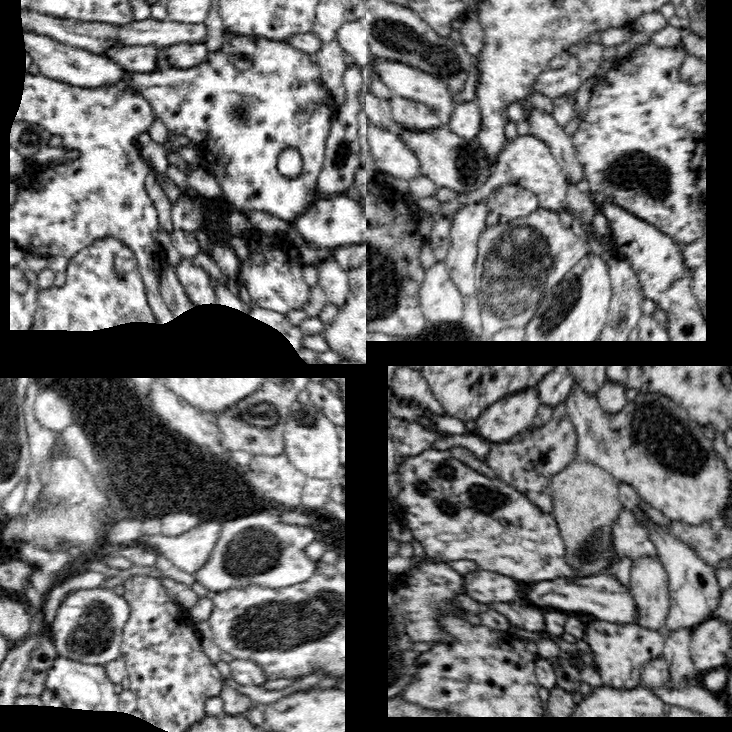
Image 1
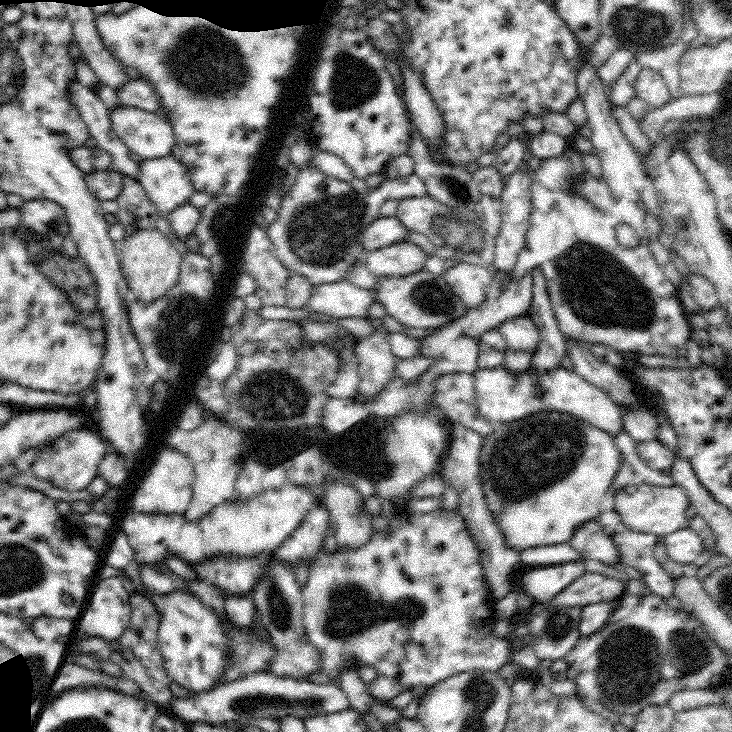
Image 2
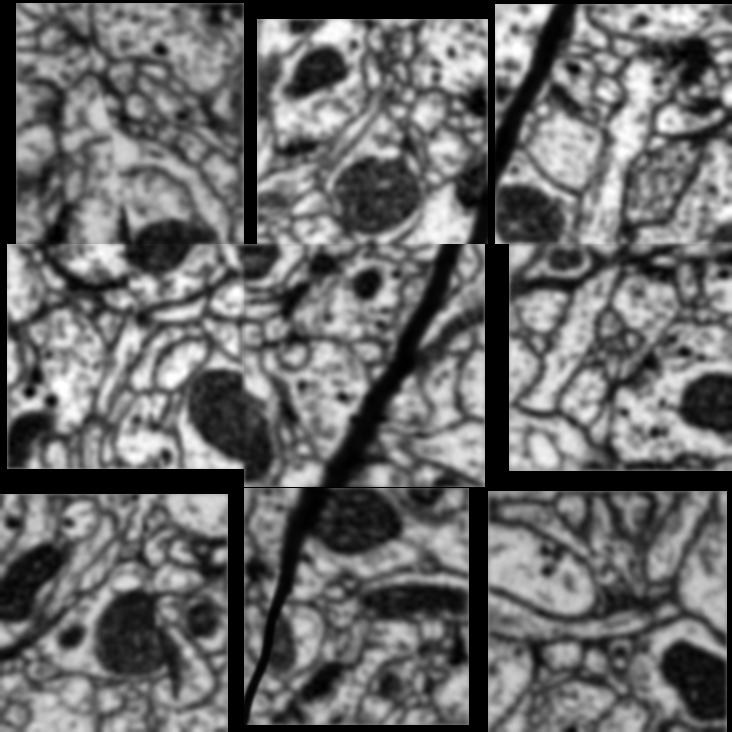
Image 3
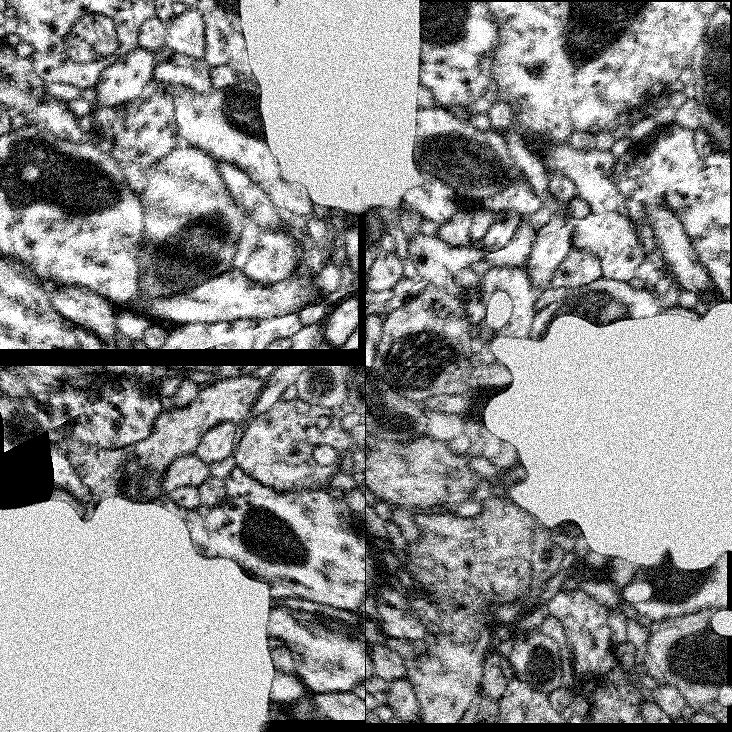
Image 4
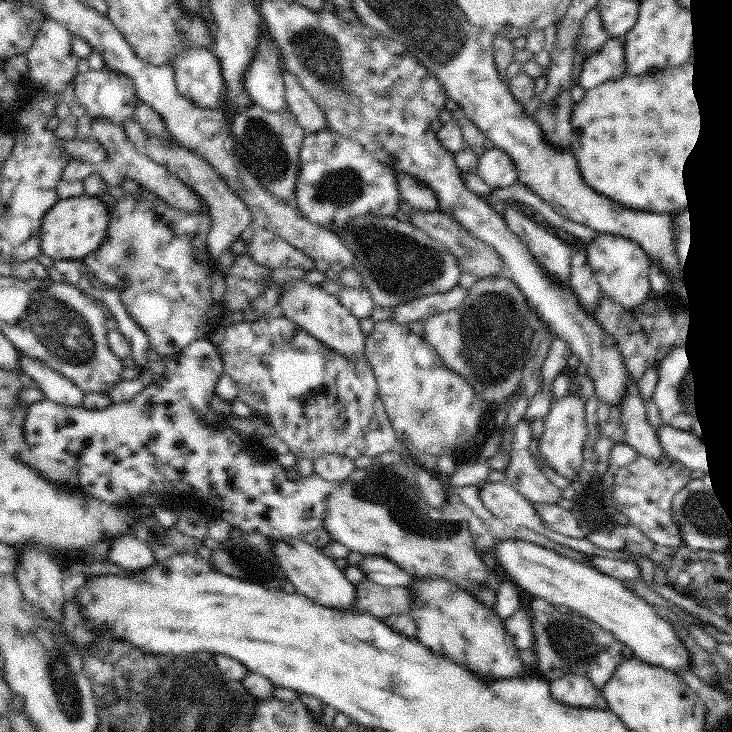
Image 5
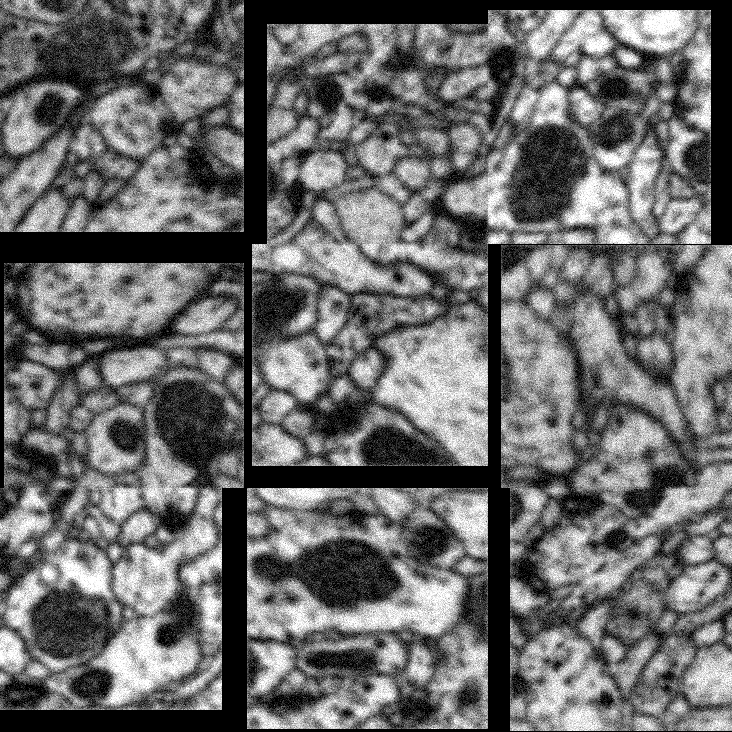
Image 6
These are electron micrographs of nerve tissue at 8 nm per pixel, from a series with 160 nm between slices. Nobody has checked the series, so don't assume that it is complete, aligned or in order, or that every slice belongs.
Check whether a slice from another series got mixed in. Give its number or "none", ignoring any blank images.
5

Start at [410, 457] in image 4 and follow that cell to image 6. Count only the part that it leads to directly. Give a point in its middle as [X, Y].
[278, 244]

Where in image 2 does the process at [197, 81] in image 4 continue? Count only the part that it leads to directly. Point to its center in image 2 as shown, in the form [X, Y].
[105, 185]

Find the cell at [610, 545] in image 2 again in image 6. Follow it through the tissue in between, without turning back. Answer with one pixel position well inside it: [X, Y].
[589, 25]

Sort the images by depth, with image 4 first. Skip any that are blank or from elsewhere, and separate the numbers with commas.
4, 1, 2, 3, 6

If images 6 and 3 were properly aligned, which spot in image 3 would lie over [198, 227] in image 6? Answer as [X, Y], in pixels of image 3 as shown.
[709, 393]

